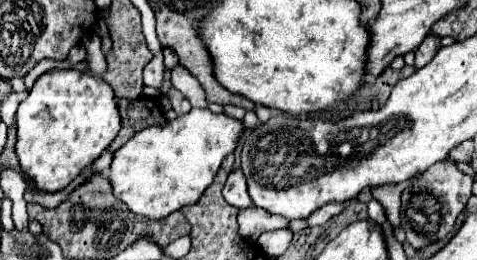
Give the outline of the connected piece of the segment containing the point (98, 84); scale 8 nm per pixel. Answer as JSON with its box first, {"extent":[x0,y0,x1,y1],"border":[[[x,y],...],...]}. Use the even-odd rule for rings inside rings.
{"extent":[17,69,121,191],"border":[[[53,69],[43,73],[27,97],[19,103],[17,115],[17,157],[21,169],[27,177],[31,177],[39,191],[61,191],[65,189],[85,167],[89,167],[117,137],[121,127],[117,97],[109,83],[103,79],[95,79],[89,73],[81,73],[77,69]]]}

